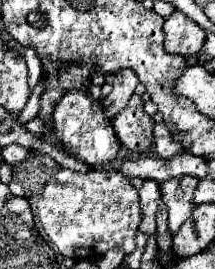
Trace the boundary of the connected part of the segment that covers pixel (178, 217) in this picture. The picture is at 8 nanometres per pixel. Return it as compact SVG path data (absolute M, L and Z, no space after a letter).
M182 176L172 178L168 182L160 184L162 200L168 204L168 232L174 236L178 228L192 216L196 204L194 204L194 192L196 192L198 180L194 176Z

